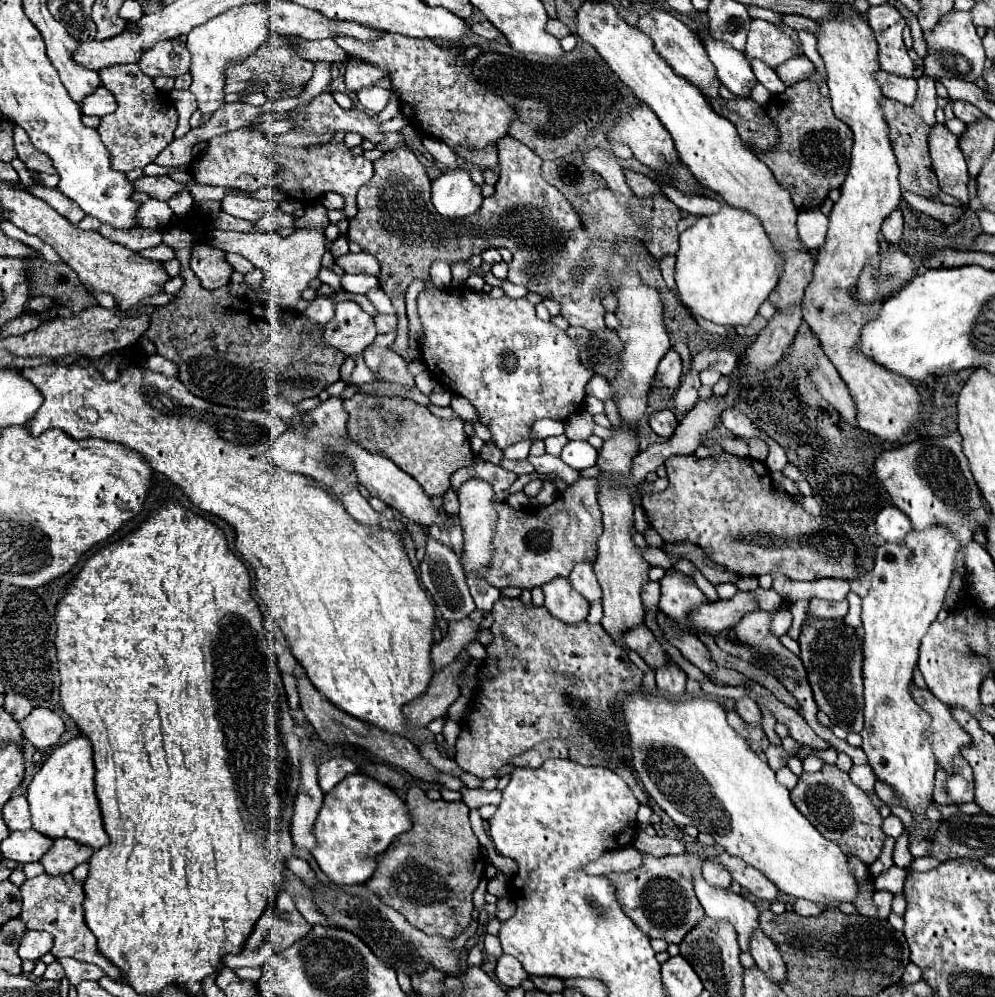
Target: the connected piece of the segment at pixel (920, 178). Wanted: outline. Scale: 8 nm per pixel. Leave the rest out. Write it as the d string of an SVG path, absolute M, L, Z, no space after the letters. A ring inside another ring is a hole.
M883 99L881 101L883 111L885 111L885 119L889 123L889 135L891 135L891 143L893 143L893 151L899 163L899 181L901 187L915 193L915 195L939 195L941 187L937 181L937 175L933 173L933 163L931 163L931 155L929 155L929 125L913 111L913 107L901 105L893 99Z

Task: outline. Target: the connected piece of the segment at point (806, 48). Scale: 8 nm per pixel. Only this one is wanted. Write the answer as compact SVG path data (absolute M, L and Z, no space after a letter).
M807 30L797 32L804 55L814 64L815 69L827 79L824 62L817 51L817 39Z

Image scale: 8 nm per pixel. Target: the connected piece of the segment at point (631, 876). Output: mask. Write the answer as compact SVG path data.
M641 853L643 863L637 869L627 873L609 873L605 875L617 889L617 901L623 913L651 939L659 937L667 943L681 943L685 933L699 923L705 913L701 907L689 907L689 901L697 901L693 891L693 867L701 869L705 861L703 855L683 853L683 855L667 855L653 857L649 853Z

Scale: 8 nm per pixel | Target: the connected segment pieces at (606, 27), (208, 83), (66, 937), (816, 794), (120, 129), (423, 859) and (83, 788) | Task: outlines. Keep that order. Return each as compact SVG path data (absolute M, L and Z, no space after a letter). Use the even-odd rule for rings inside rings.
M585 1L577 11L577 35L591 43L613 69L613 73L653 109L663 127L671 133L681 163L691 169L697 181L703 187L719 193L725 203L741 207L761 219L767 235L777 243L785 257L783 277L769 295L769 301L773 301L773 305L777 305L781 311L793 303L799 303L803 299L805 287L813 279L815 267L815 257L803 247L797 233L795 223L799 209L795 207L789 191L777 183L769 167L749 147L745 147L733 123L715 113L715 109L705 101L697 87L675 75L665 59L655 51L651 39L635 27L627 25L611 3Z
M253 3L245 7L233 7L201 27L195 27L187 35L189 51L193 51L193 63L191 63L191 75L193 83L189 91L195 95L199 111L203 115L215 113L225 103L225 71L231 63L243 63L249 55L253 55L269 37L269 15L271 5L267 3Z
M43 873L37 877L25 879L25 883L19 889L21 889L21 897L23 897L23 913L21 913L23 923L27 925L27 929L43 929L53 935L55 941L53 941L51 953L55 957L73 957L73 959L79 959L85 963L93 963L93 965L101 967L107 977L125 981L125 975L121 973L121 969L115 967L113 963L109 963L109 959L105 959L105 955L99 951L97 939L85 923L85 915L83 915L83 907L81 907L83 899L85 899L85 891L83 891L81 881L75 881L71 873L59 875L59 877Z
M825 765L817 773L803 773L797 787L791 791L791 801L809 819L809 823L825 839L837 843L843 853L855 855L865 865L871 865L879 857L887 837L881 829L883 817L879 815L879 809L871 803L869 795L835 765Z
M111 65L99 71L101 83L115 95L117 111L101 117L97 127L103 145L113 155L113 169L131 171L135 167L145 167L155 161L155 157L173 141L173 131L177 129L177 111L165 99L165 95L153 85L153 79L141 73L137 65Z
M419 787L407 791L405 803L413 827L377 857L377 869L365 885L423 933L455 939L471 921L473 891L487 863L469 825L469 807L443 799L431 801Z
M75 737L55 747L27 789L33 829L51 839L69 837L93 849L107 845L109 837L107 831L103 829L103 815L95 795L93 777L95 777L93 751L91 751L91 741L87 737Z

